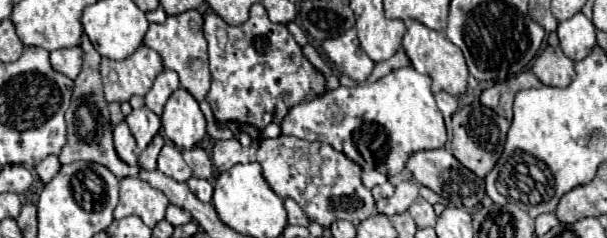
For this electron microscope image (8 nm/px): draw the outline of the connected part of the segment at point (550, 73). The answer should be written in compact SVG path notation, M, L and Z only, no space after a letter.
M545 47L533 65L533 73L543 85L553 87L567 87L575 77L573 61L563 55L561 47Z

